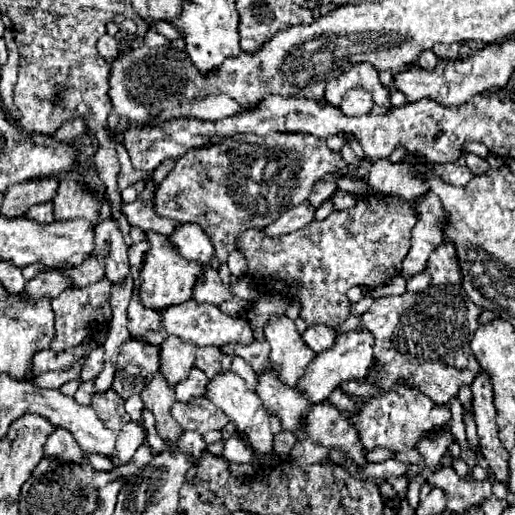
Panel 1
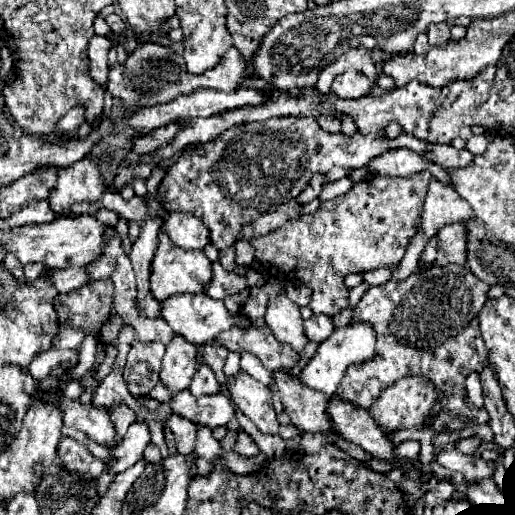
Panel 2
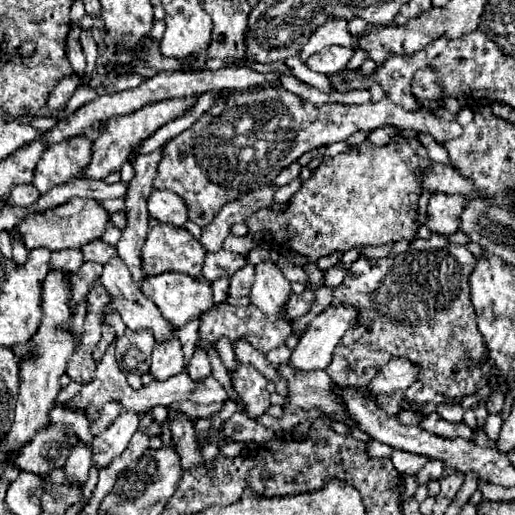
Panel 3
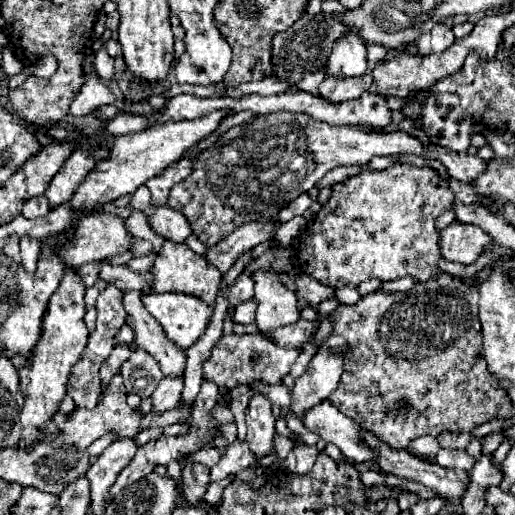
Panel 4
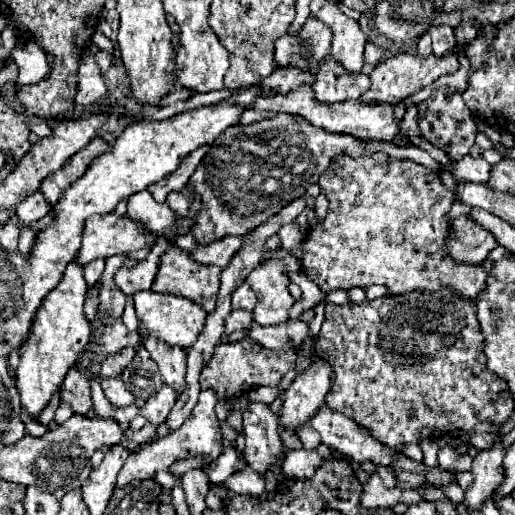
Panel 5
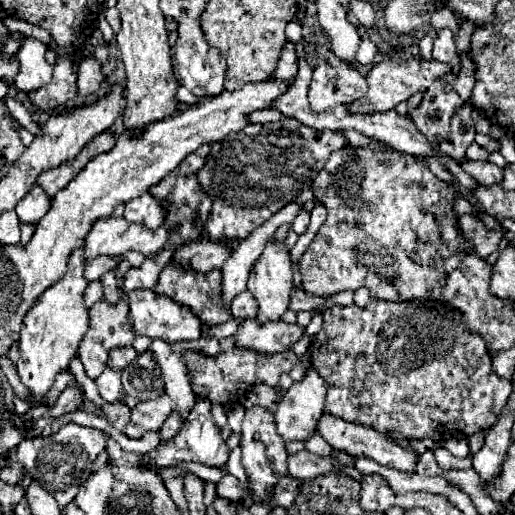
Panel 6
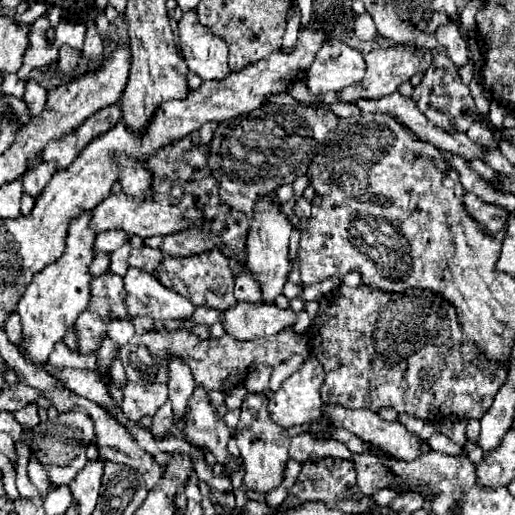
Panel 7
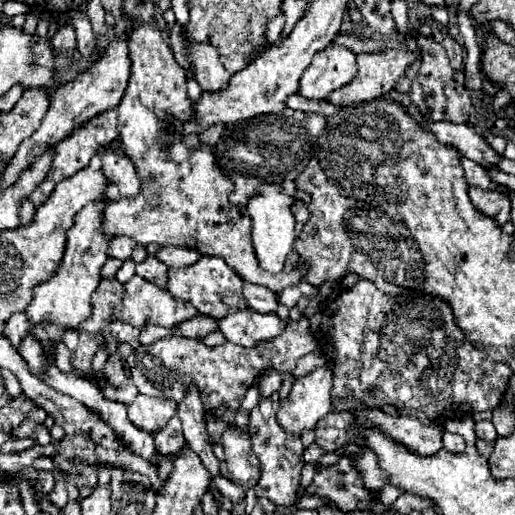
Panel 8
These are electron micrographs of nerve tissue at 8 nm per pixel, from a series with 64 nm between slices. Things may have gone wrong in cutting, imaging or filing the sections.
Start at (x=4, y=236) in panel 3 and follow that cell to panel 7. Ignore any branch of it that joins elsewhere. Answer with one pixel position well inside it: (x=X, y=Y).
(x=5, y=203)

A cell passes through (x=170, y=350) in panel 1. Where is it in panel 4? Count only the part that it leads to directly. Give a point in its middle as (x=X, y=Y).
(x=166, y=396)

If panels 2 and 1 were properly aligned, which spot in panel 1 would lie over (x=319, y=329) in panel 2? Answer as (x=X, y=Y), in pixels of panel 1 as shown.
(x=313, y=343)

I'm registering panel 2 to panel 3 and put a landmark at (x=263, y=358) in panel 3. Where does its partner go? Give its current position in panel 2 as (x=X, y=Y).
(x=270, y=382)

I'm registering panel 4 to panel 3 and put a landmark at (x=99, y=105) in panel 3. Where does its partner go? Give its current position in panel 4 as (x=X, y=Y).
(x=116, y=123)

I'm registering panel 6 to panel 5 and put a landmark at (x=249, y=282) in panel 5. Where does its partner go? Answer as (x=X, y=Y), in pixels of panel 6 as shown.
(x=249, y=282)

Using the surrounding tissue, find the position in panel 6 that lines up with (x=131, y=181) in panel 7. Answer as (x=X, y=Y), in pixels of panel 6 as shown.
(x=129, y=203)

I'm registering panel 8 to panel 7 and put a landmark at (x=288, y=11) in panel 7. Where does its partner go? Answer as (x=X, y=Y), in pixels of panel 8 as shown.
(x=282, y=13)

